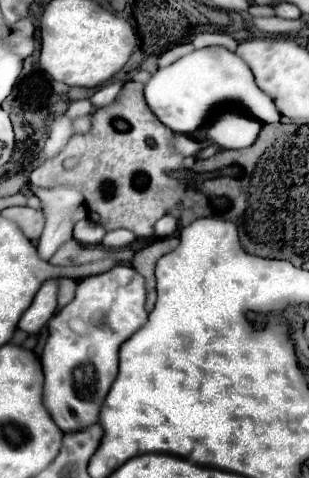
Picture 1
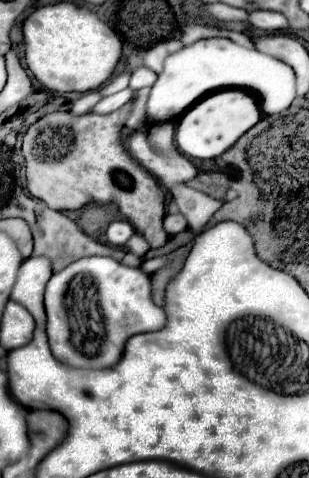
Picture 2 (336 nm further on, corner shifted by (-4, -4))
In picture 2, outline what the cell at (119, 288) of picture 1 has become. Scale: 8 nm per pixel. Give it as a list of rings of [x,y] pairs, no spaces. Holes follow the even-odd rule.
[[[82,257],[70,263],[60,273],[54,273],[46,287],[44,307],[48,315],[46,333],[54,357],[70,367],[84,367],[84,369],[104,369],[116,365],[124,353],[126,341],[132,335],[144,331],[160,331],[166,323],[164,309],[158,307],[152,299],[150,275],[146,275],[140,269],[126,267],[112,257]]]

